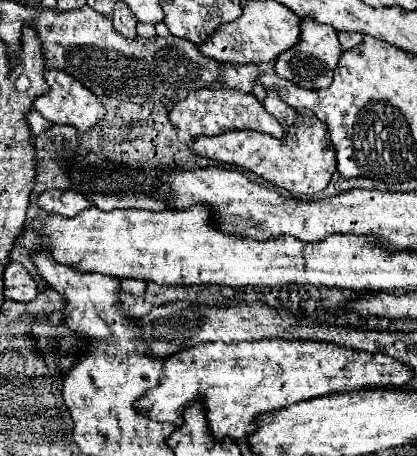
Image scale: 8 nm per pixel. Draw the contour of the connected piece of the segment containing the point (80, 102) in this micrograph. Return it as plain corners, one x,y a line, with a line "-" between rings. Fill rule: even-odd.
47,70
45,72
45,80
51,86
51,90
43,96
39,96
33,106
35,110
49,122
53,124
67,124
67,126
75,126
81,132
93,128
103,116
105,116
105,108
103,104
97,100
97,96
93,92
89,92
79,80
75,80
73,76
61,72
61,70

